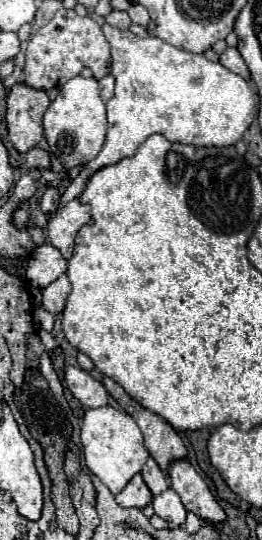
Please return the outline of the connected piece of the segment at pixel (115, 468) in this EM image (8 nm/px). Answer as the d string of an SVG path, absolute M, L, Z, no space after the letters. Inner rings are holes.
M110 405L88 409L82 417L82 431L80 431L82 447L84 447L84 459L88 469L114 493L118 495L126 483L142 471L142 465L150 457L148 449L142 443L142 431L138 429L136 421Z

